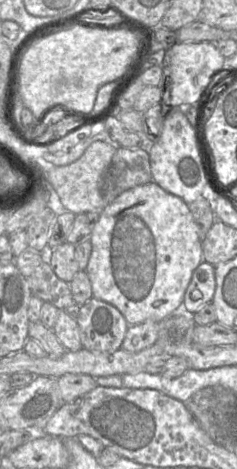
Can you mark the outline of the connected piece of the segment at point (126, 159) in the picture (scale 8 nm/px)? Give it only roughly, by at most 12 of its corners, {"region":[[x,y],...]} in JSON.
{"region":[[118,147],[103,178],[105,206],[152,181],[143,148]]}

